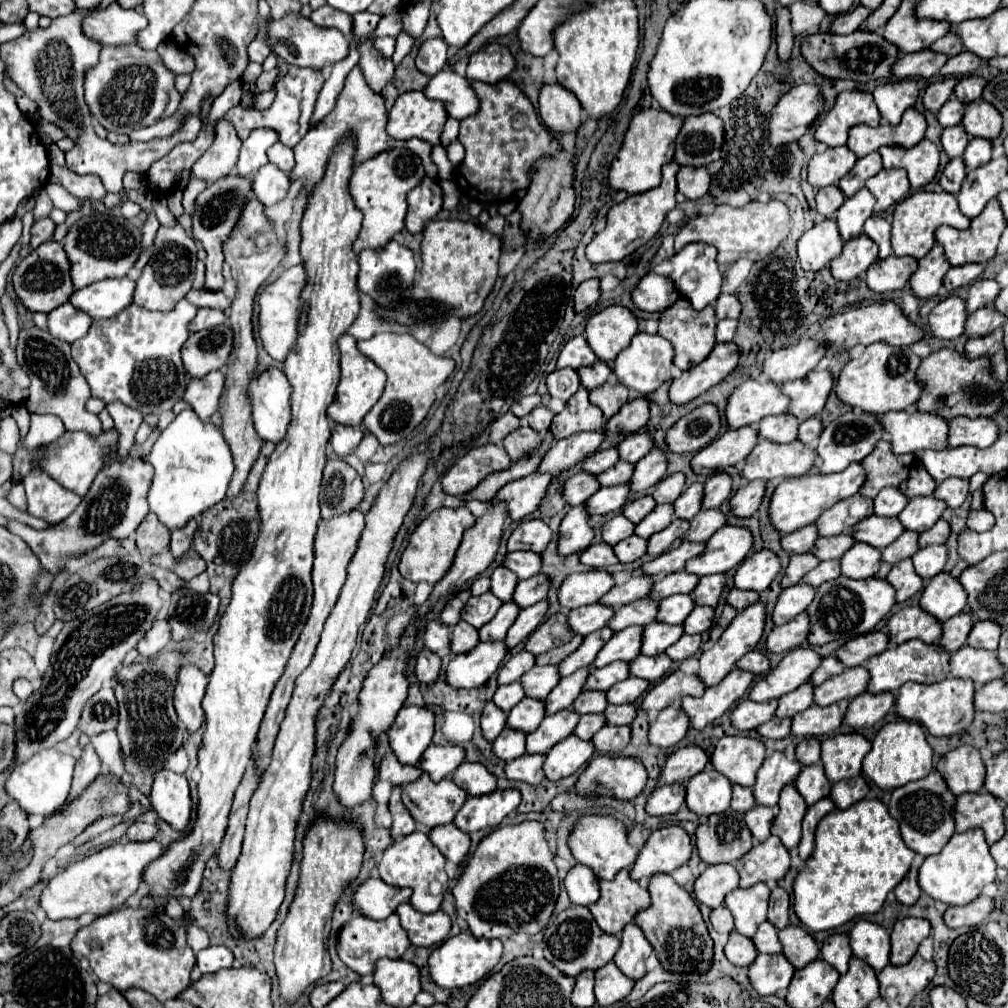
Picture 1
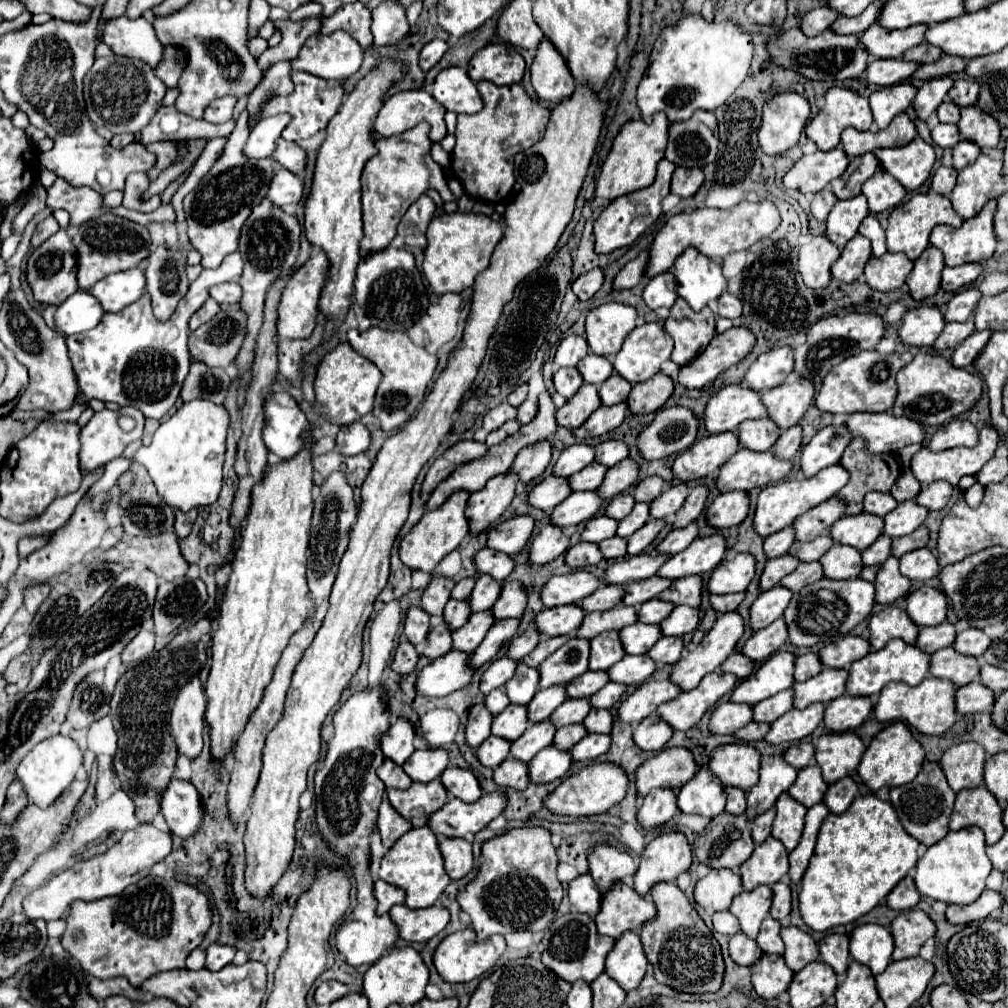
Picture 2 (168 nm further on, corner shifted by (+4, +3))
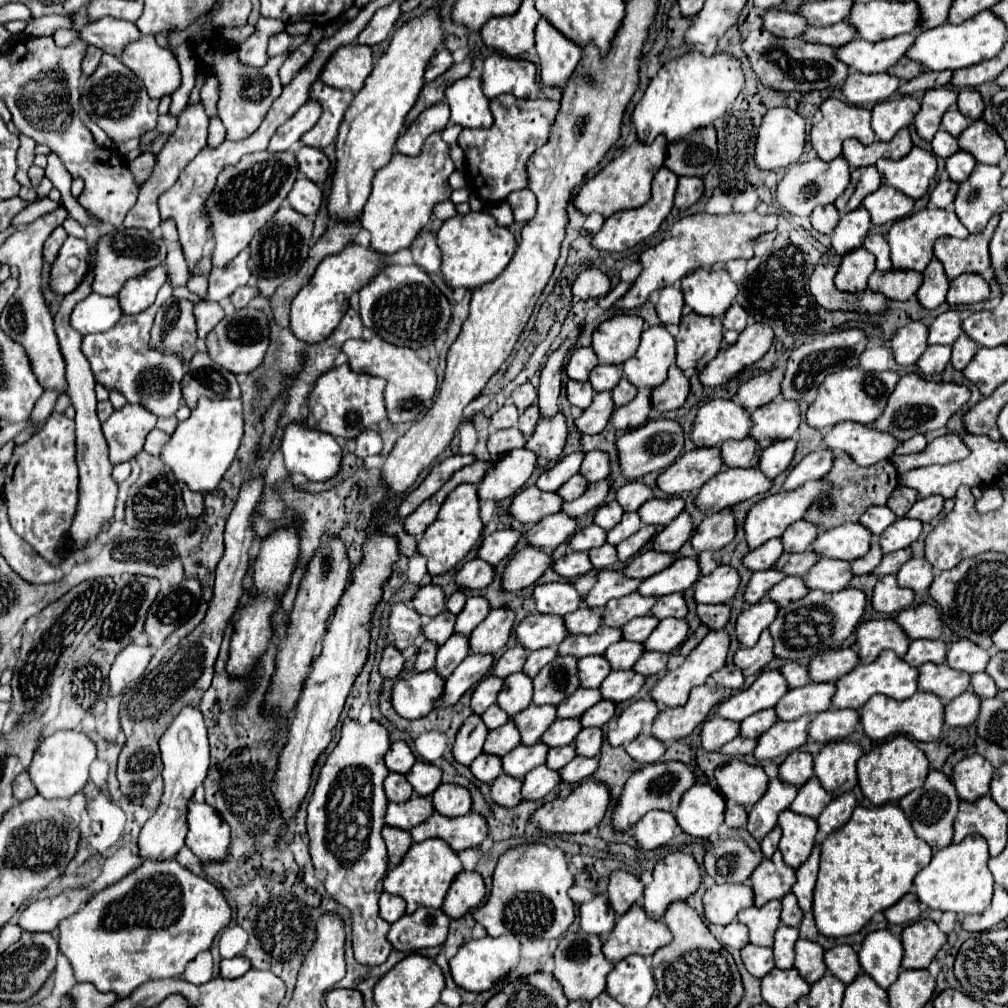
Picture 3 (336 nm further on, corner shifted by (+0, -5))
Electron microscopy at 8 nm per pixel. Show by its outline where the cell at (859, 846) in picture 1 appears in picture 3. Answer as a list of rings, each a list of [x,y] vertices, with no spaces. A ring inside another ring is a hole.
[[[887,803],[865,809],[855,807],[841,831],[833,831],[821,843],[821,869],[815,885],[813,915],[819,933],[845,937],[857,933],[877,911],[895,905],[913,889],[915,875],[931,861],[933,851],[919,839],[899,805]]]

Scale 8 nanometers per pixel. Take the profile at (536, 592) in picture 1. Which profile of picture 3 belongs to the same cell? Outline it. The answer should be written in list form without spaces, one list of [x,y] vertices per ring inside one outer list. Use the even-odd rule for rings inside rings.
[[[493,609],[485,621],[481,621],[469,635],[469,653],[485,655],[497,653],[505,643],[513,629],[515,615],[507,609]]]

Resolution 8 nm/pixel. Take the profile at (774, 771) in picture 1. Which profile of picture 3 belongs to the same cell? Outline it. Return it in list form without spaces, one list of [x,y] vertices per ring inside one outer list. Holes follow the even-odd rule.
[[[773,779],[769,783],[767,793],[761,797],[761,801],[749,811],[749,823],[747,823],[747,831],[755,837],[755,839],[763,839],[775,825],[777,825],[777,817],[781,811],[785,811],[793,799],[797,795],[797,787],[795,785],[787,785],[781,779]]]

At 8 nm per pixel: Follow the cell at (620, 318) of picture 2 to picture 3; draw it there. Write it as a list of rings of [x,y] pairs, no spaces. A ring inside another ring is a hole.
[[[617,315],[601,323],[593,333],[593,351],[603,363],[621,365],[635,355],[643,319],[637,315]]]

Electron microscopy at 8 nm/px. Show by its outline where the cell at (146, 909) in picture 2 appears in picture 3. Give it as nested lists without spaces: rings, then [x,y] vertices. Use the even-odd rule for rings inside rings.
[[[147,859],[147,861],[143,861],[133,873],[125,875],[125,877],[119,879],[117,883],[113,883],[113,885],[105,887],[103,891],[99,891],[97,895],[93,895],[83,909],[79,909],[75,915],[71,915],[71,917],[67,917],[67,919],[63,919],[63,921],[59,923],[59,931],[61,931],[61,935],[59,935],[59,951],[71,961],[71,967],[73,967],[73,971],[75,971],[75,979],[77,979],[77,981],[91,983],[91,985],[95,985],[97,991],[113,991],[119,999],[123,999],[123,997],[131,995],[131,993],[133,993],[141,983],[145,983],[145,981],[179,977],[179,975],[185,971],[187,963],[193,961],[199,951],[207,951],[207,949],[211,947],[215,935],[217,935],[221,929],[225,929],[225,927],[229,925],[229,921],[231,921],[231,907],[229,907],[229,903],[225,901],[225,897],[221,895],[221,891],[219,891],[213,883],[209,883],[207,879],[195,875],[195,873],[189,871],[187,867],[179,865],[177,859],[171,859],[171,861],[151,861],[151,859]]]

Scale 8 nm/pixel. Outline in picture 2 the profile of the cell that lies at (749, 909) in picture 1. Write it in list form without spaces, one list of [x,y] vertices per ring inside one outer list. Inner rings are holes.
[[[759,885],[759,887],[755,887],[755,891],[741,891],[731,901],[729,913],[733,913],[739,919],[741,931],[745,935],[749,935],[751,939],[757,937],[759,925],[765,919],[765,915],[769,913],[771,899],[773,899],[771,887]]]

